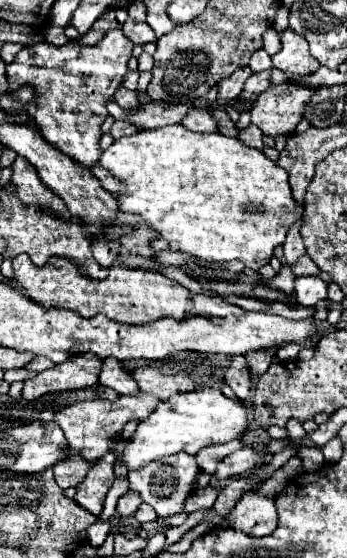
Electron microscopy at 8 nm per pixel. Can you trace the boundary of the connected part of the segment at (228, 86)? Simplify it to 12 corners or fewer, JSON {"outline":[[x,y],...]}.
{"outline":[[249,67],[237,69],[218,83],[217,102],[225,106],[242,92],[252,75]]}

